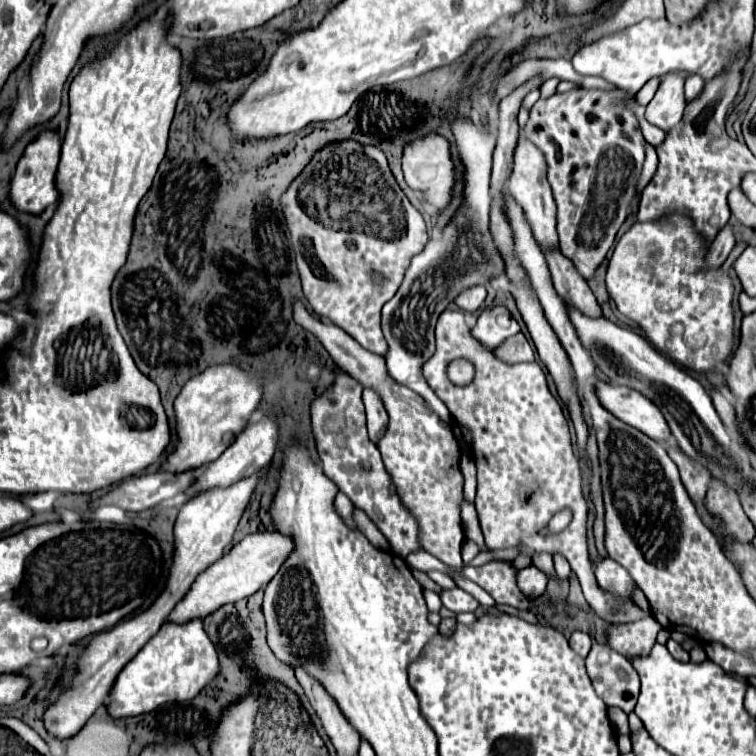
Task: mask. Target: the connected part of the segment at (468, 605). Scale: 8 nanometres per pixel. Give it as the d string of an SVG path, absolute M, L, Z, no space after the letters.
M460 587L454 589L442 589L440 591L440 599L442 605L454 613L460 611L476 611L478 609L478 601L474 601L474 597L470 597L470 593L462 591Z

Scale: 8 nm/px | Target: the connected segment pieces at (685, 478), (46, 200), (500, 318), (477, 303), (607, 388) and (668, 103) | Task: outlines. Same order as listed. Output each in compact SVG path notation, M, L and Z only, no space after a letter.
M668 449L670 457L674 459L674 463L678 465L680 469L680 479L682 479L682 485L686 489L686 493L692 497L692 503L702 519L702 523L710 529L710 515L704 507L704 495L706 495L706 487L708 487L708 481L712 479L710 473L706 473L706 469L694 465L682 451L676 451L676 449Z
M54 131L40 133L36 137L36 141L32 141L26 147L22 159L16 165L12 181L10 181L10 201L18 211L30 213L30 215L40 215L48 205L58 201L58 189L54 183L58 157L60 157L60 139L58 139L58 133L54 133Z
M492 307L478 317L470 333L486 349L496 349L502 341L516 335L518 331L520 325L516 323L516 319L510 315L506 307Z
M476 285L476 287L470 287L470 289L466 289L464 293L460 293L454 303L456 303L462 311L474 313L474 311L478 311L478 309L482 307L484 299L486 299L486 289L484 289L484 285Z
M598 381L598 401L602 401L602 407L618 417L622 423L642 431L654 441L666 441L670 435L670 429L660 413L660 409L648 399L642 397L642 393Z
M666 73L660 77L660 87L654 99L646 105L646 121L670 131L680 123L686 107L684 99L684 77L680 73Z

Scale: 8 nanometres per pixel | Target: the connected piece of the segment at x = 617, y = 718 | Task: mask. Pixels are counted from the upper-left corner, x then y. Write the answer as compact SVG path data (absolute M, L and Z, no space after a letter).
M608 709L608 715L610 715L610 721L618 733L624 733L624 735L630 733L628 731L628 715L622 709Z

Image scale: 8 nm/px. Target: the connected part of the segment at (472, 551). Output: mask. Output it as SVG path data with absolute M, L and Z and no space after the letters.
M466 539L466 541L464 541L464 545L462 545L462 559L464 559L464 563L470 563L478 553L480 553L478 545L476 545L474 541Z

